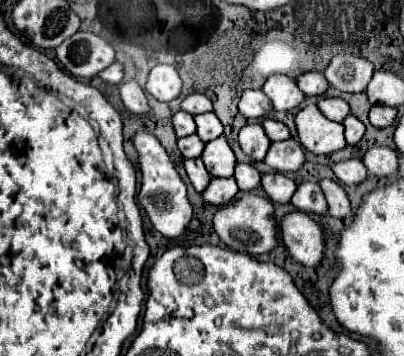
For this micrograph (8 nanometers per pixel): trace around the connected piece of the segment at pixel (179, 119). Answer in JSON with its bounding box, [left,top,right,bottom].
[171,111,195,137]

